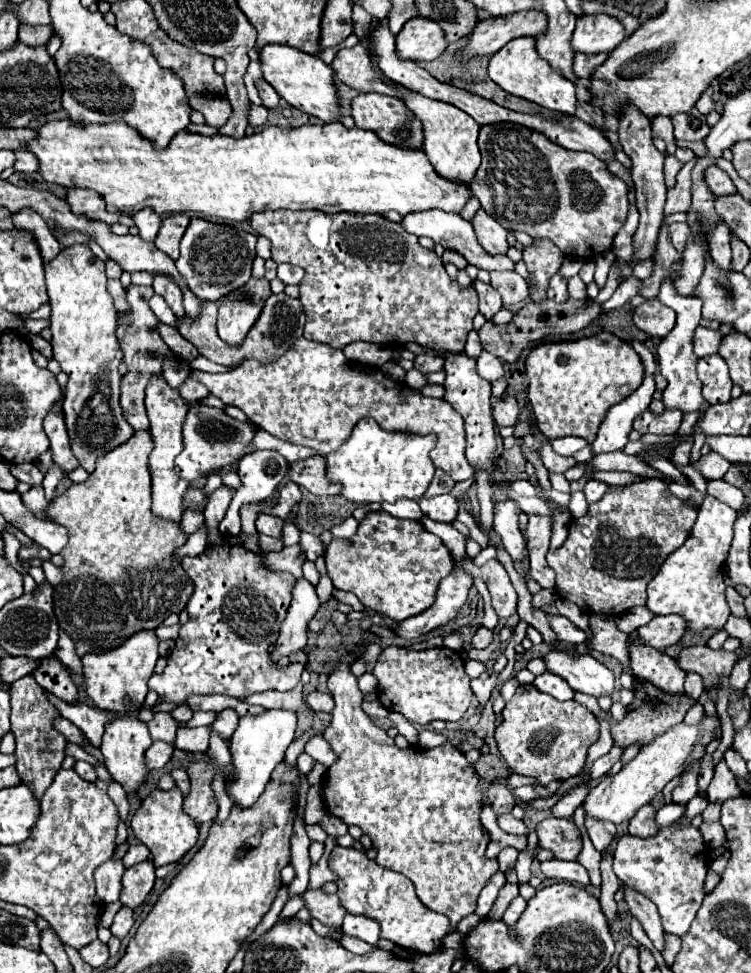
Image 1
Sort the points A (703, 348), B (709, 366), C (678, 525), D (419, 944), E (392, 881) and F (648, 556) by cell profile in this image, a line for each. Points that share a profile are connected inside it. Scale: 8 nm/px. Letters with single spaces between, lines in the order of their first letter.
A
B
C F
D E

